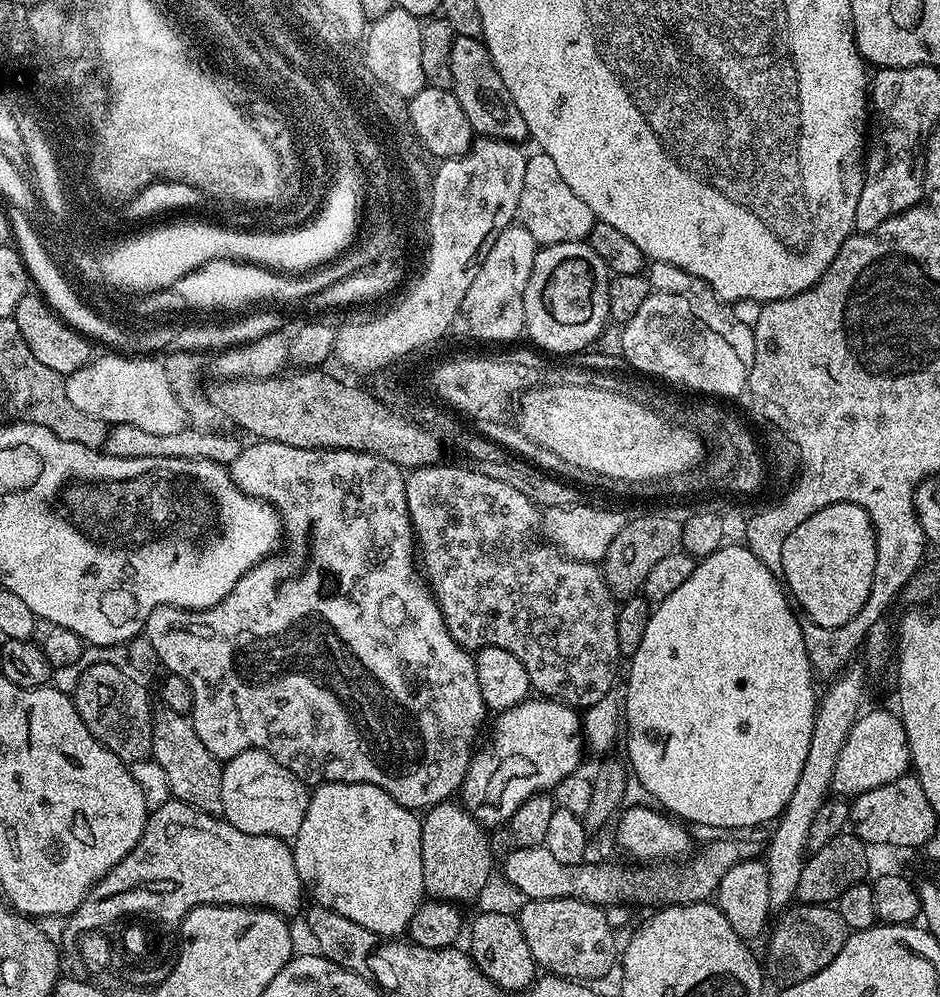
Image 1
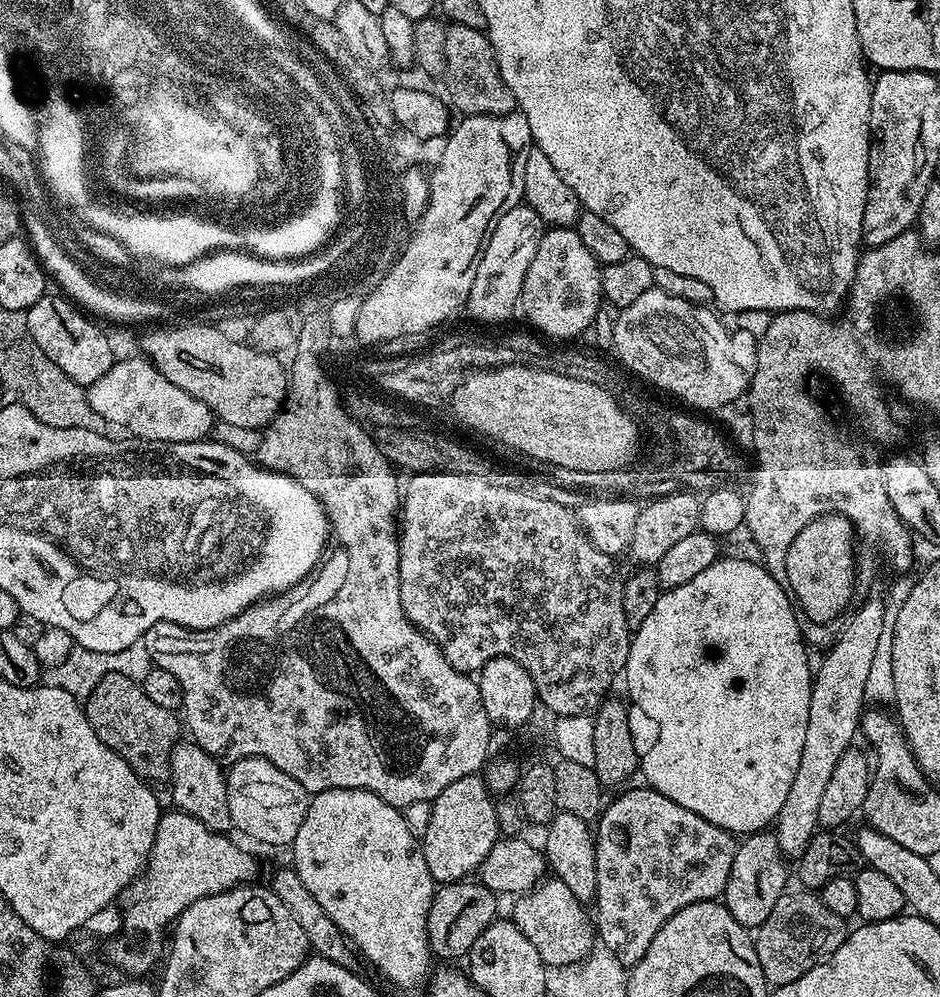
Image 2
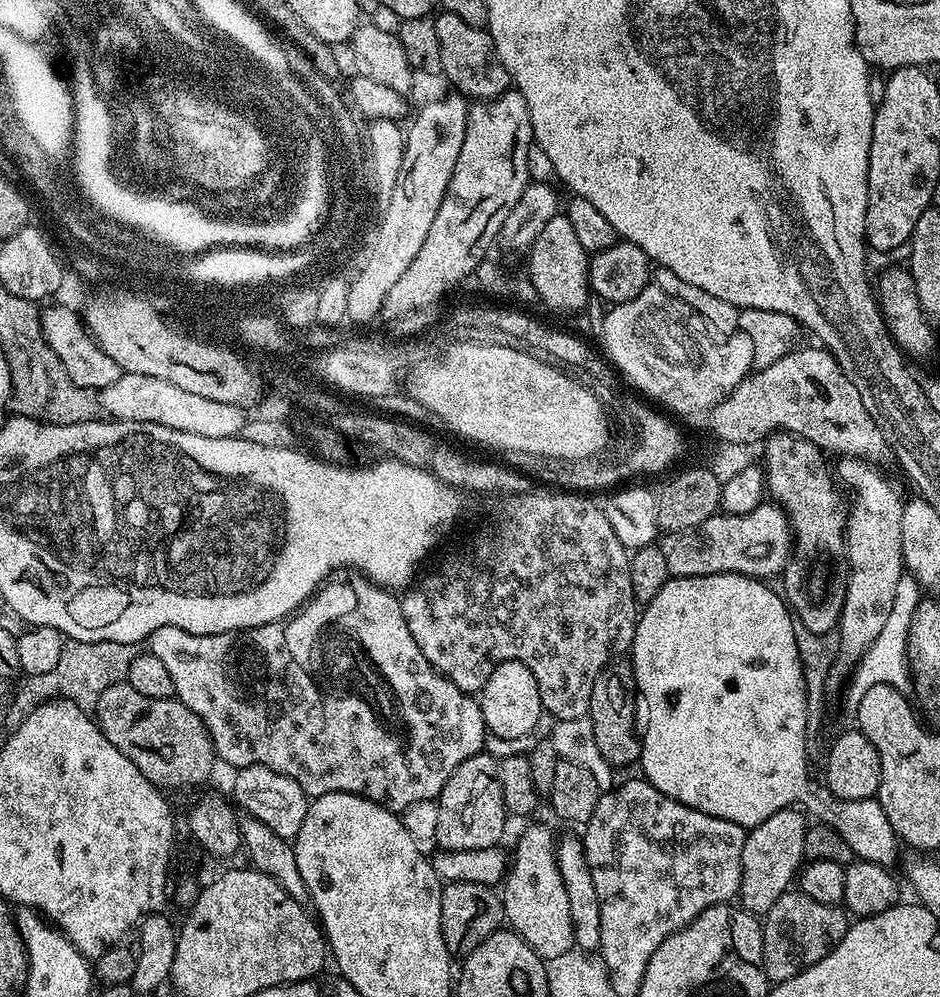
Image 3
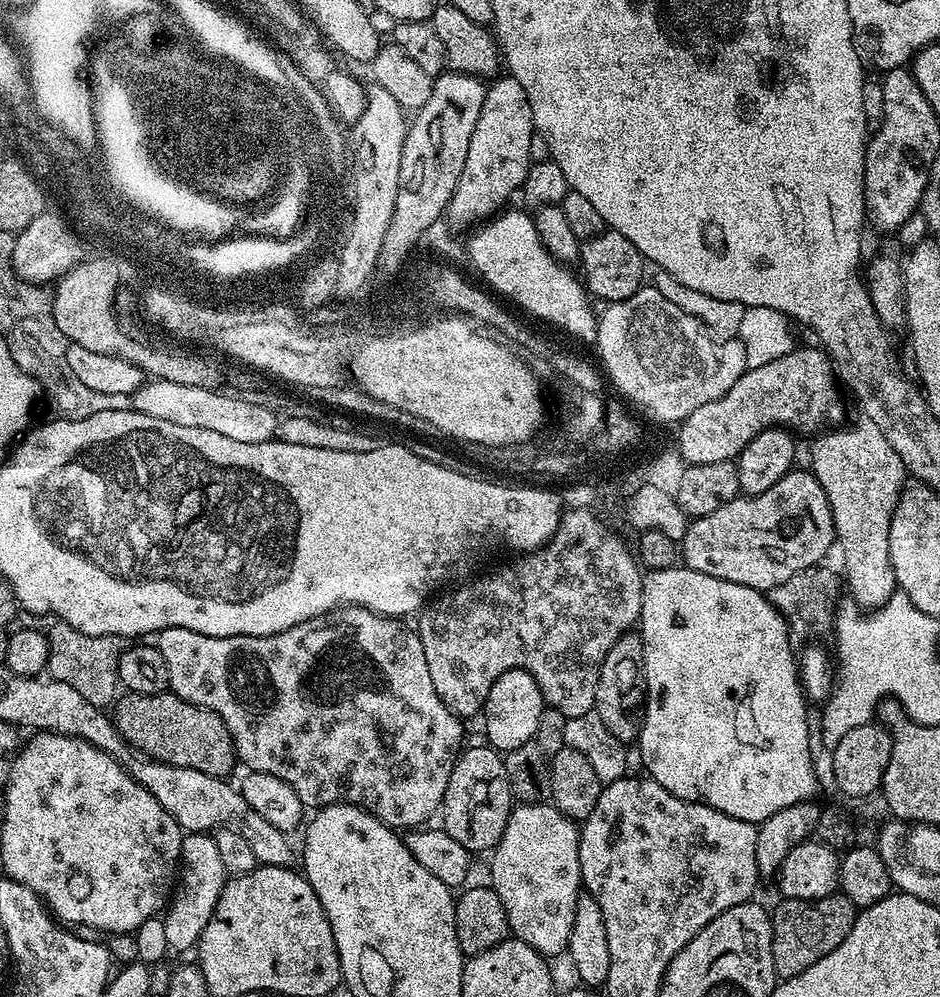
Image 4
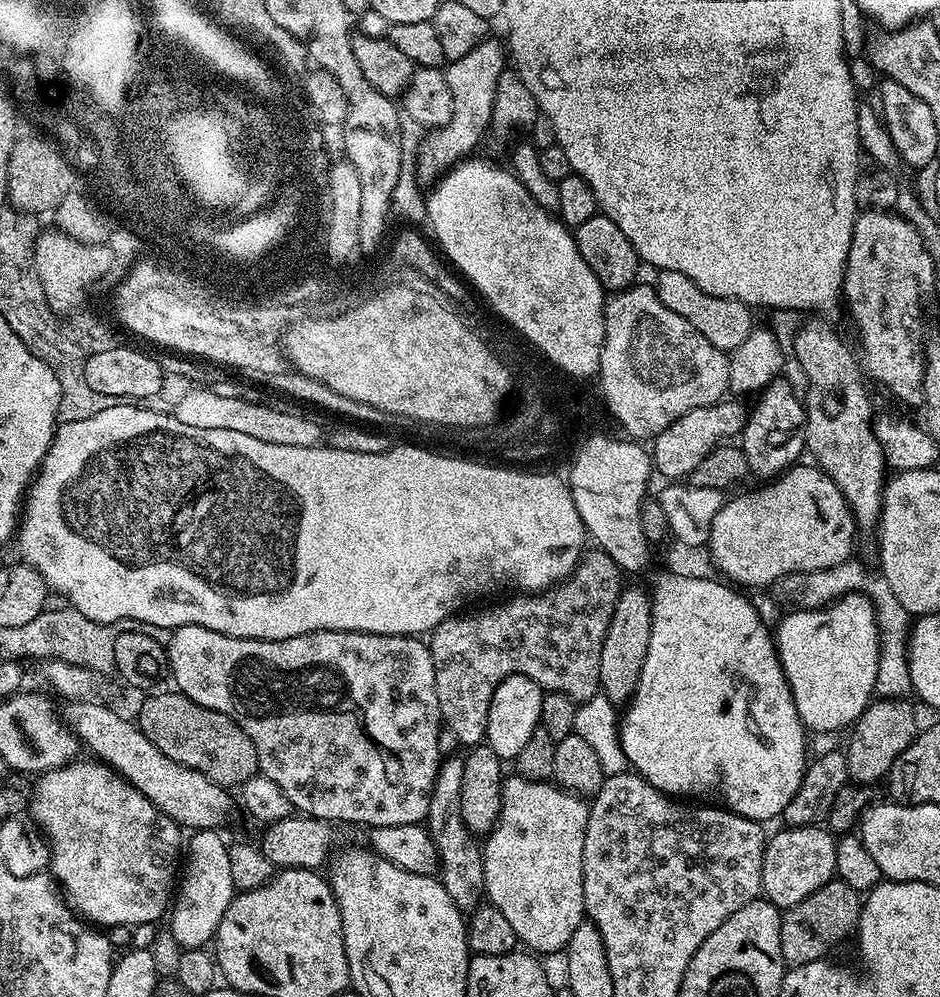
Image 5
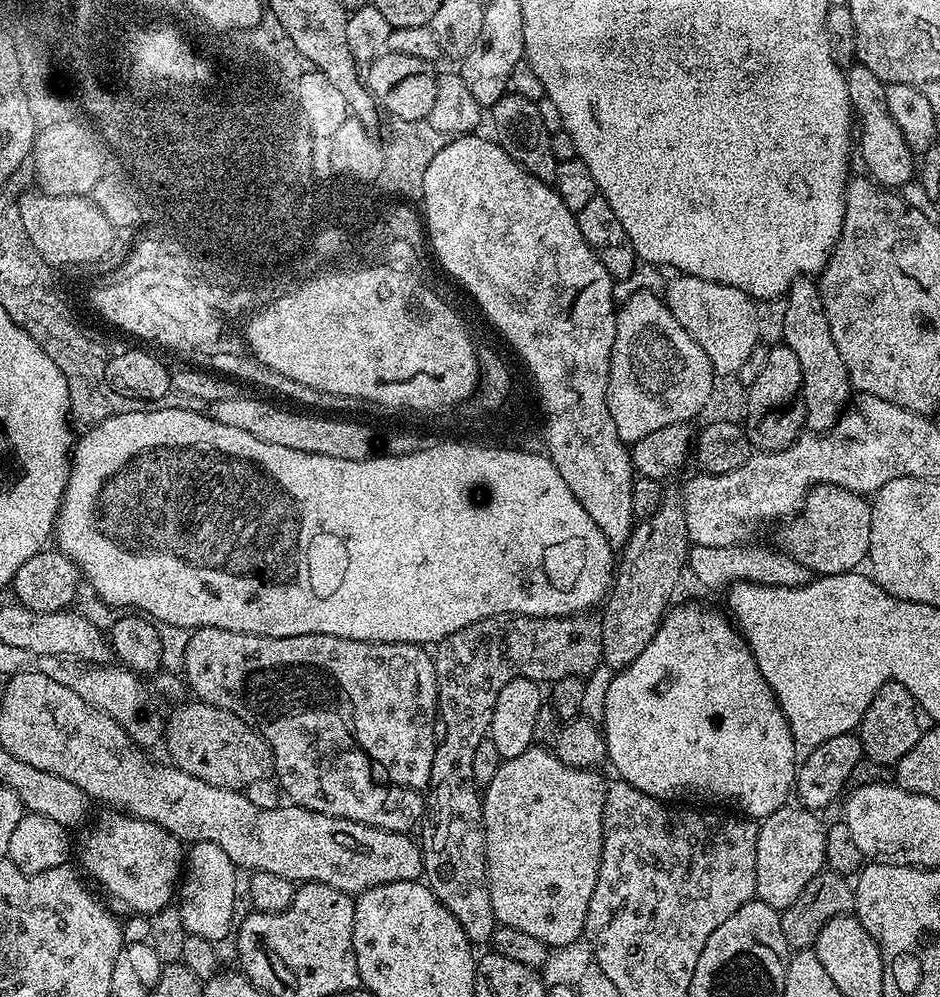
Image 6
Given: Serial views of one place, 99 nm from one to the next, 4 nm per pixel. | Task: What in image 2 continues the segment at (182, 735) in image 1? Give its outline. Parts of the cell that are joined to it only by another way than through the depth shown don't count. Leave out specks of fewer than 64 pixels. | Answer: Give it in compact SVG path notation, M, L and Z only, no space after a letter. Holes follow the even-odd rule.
M194 742L184 743L176 743L172 751L170 785L172 784L172 800L176 803L173 805L179 811L198 818L198 822L202 822L202 826L210 830L231 833L233 826L228 805L228 781L221 761L206 754L206 750L202 750Z

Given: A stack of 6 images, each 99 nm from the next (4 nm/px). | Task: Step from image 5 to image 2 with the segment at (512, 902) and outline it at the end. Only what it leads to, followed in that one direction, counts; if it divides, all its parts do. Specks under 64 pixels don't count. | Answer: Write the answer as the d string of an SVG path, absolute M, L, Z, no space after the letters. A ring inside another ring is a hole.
M545 878L528 892L515 897L510 919L526 934L526 939L538 950L538 958L547 967L568 966L584 960L598 940L589 909L566 886L566 882Z

